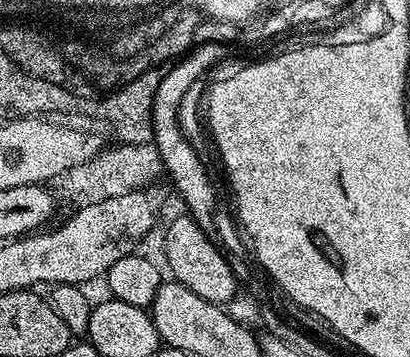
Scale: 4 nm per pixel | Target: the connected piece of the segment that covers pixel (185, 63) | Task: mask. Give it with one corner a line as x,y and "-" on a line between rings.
204,40
196,44
182,59
176,60
170,70
164,72
161,79
161,87
157,87
157,95
153,99
153,142
160,153
158,164
172,177
170,188
176,194
181,192
181,185
193,185
197,179
197,185
208,185
212,181
205,175
205,166
199,158
200,150
191,146
189,138
183,134
183,125
179,122
179,112
183,109
183,100
187,92
222,59
227,53
228,46
218,40

